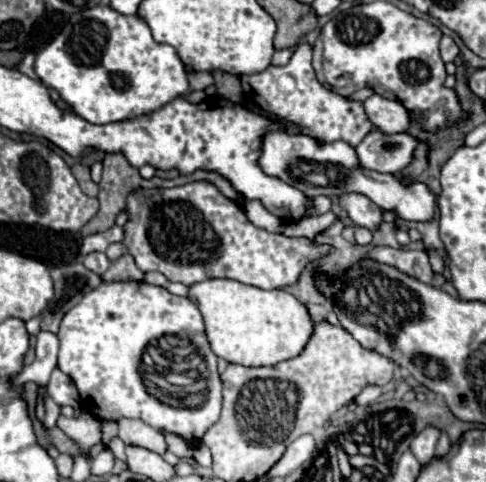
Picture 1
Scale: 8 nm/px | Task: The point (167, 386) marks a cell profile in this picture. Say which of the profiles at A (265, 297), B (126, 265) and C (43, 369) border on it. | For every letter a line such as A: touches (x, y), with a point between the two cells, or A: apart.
A: touches (204, 327)
B: touches (122, 280)
C: touches (58, 350)

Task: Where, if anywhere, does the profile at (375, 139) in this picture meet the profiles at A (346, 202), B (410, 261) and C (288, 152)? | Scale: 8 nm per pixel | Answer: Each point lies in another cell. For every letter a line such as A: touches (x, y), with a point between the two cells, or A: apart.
A: apart
B: apart
C: touches (369, 168)

